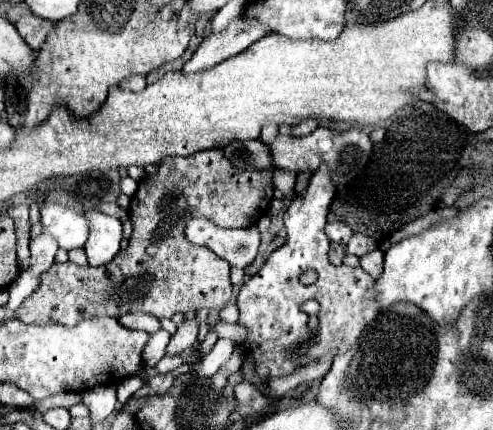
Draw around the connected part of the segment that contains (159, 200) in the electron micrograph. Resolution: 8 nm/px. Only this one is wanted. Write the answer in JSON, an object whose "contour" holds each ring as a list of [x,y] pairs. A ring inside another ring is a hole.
{"contour":[[[203,150],[191,156],[173,156],[157,164],[155,172],[141,180],[129,206],[129,220],[133,234],[127,250],[117,254],[111,264],[93,268],[77,266],[71,262],[53,264],[49,272],[41,276],[39,288],[19,308],[17,318],[25,324],[63,324],[73,326],[81,318],[113,316],[119,318],[127,312],[147,312],[155,318],[171,318],[175,312],[187,314],[189,310],[201,308],[223,308],[231,298],[229,262],[217,258],[209,248],[193,246],[185,238],[185,226],[191,218],[207,218],[221,228],[245,228],[255,226],[259,218],[269,212],[273,200],[273,170],[237,170],[225,156],[223,150]]]}

